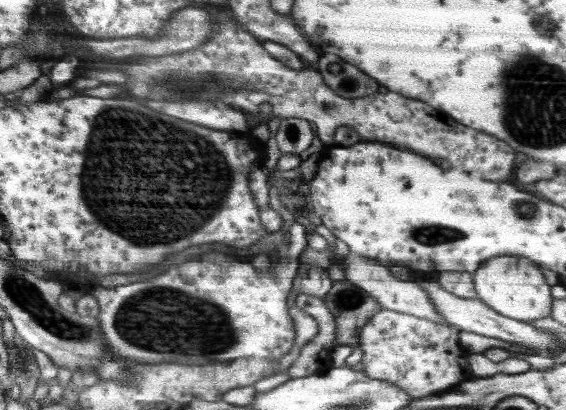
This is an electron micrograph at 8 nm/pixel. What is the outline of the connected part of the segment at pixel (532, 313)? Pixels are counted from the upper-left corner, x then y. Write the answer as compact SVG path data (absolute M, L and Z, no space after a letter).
M506 255L492 259L492 263L484 263L484 267L480 266L473 275L477 297L494 311L525 322L550 315L550 285L544 281L536 263L524 257Z

